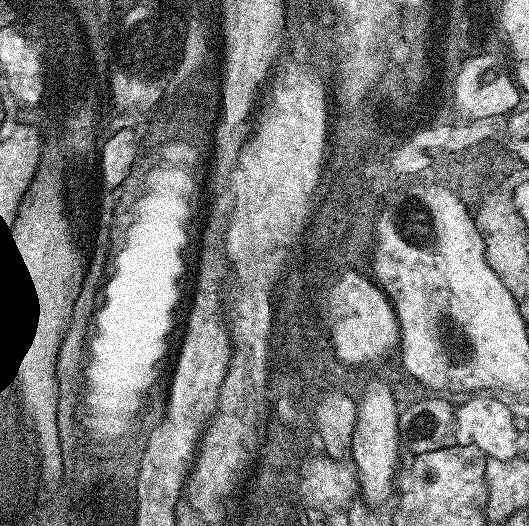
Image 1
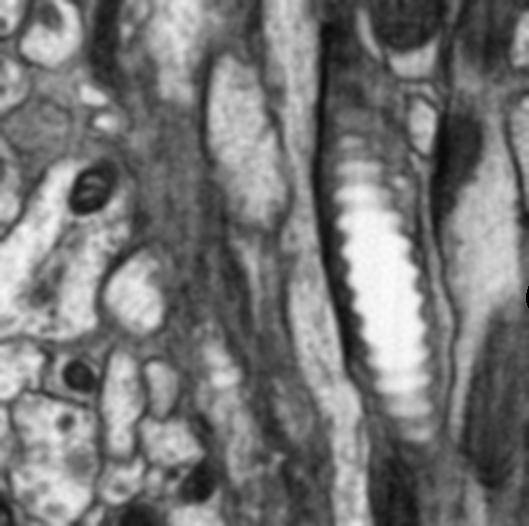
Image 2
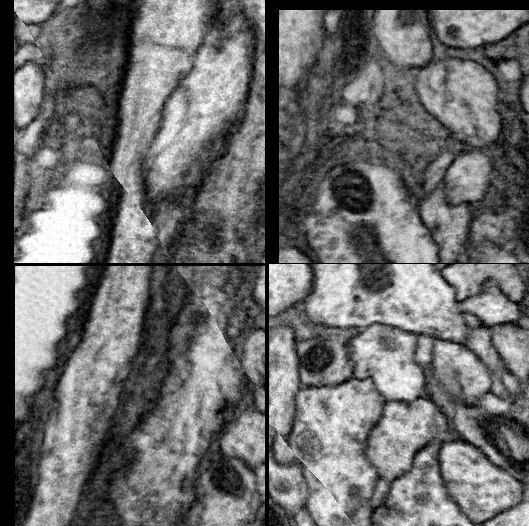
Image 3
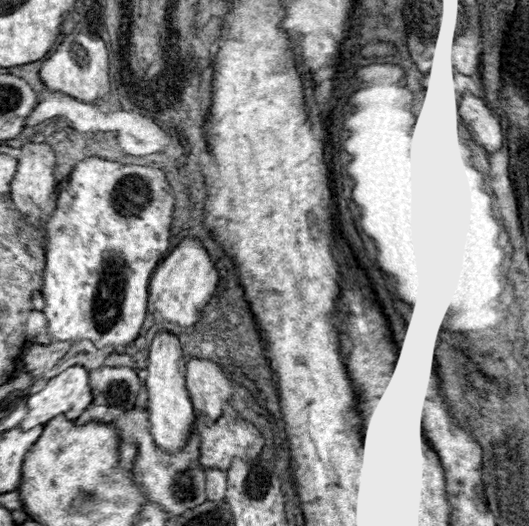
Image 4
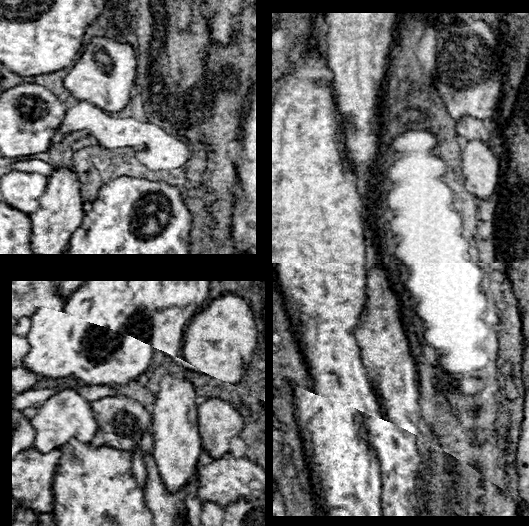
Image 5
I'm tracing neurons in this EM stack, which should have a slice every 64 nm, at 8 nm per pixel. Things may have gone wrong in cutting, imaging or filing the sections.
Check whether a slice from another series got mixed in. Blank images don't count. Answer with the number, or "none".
none

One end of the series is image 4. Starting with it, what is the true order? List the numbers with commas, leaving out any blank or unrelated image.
4, 5, 1, 2, 3

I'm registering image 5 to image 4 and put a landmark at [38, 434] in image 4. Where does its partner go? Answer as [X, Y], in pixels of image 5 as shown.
[58, 456]

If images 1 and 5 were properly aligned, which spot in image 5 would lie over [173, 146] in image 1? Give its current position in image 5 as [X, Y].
[423, 160]

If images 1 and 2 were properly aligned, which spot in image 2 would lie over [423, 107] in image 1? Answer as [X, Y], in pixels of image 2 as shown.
[111, 64]

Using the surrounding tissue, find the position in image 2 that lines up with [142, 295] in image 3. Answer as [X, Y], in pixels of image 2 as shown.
[291, 318]

